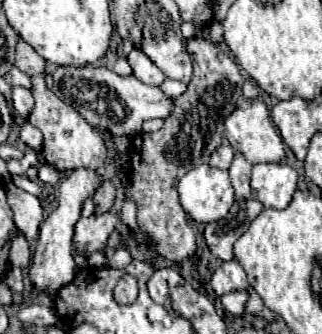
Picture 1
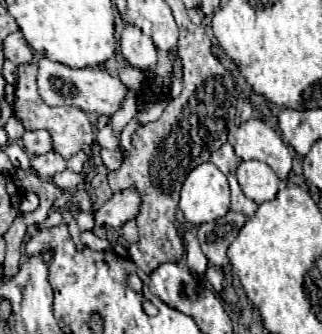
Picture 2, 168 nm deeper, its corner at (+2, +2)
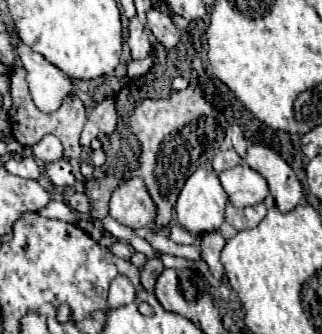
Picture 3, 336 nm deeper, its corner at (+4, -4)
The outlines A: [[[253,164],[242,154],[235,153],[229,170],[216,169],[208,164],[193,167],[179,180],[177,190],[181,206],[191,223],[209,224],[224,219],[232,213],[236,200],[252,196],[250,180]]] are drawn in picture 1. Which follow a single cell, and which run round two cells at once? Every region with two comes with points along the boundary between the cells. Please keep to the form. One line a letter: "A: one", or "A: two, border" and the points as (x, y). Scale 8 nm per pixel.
A: two, border (228, 170), (232, 185), (236, 199)

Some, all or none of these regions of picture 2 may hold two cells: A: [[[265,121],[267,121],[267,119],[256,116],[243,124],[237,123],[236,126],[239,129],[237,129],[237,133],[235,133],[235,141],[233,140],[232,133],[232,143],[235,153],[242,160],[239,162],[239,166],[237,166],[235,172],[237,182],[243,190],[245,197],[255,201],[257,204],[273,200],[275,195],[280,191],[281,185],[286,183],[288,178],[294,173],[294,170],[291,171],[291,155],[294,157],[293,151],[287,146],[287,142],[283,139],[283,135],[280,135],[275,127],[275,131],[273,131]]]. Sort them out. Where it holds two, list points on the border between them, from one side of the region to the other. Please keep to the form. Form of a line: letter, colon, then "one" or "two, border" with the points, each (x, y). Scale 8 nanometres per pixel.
A: two, border (242, 161), (250, 159), (262, 160), (283, 182)

